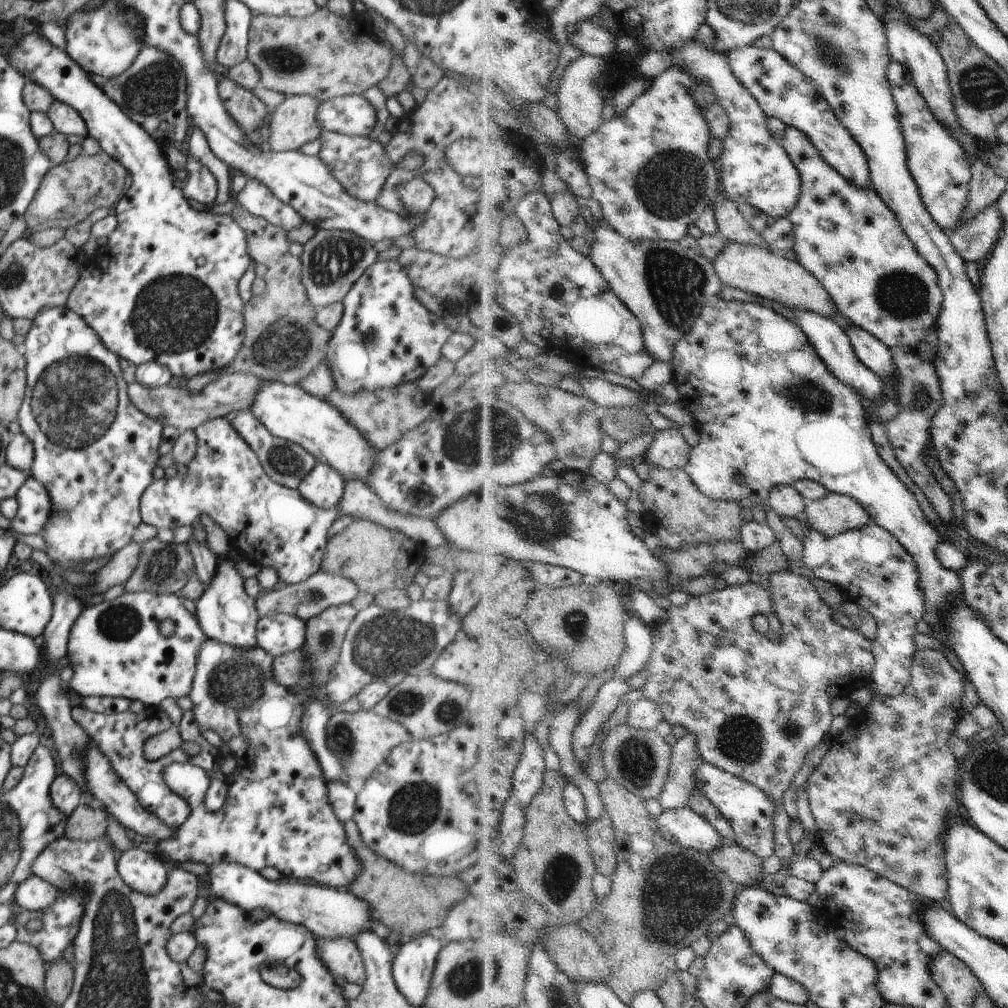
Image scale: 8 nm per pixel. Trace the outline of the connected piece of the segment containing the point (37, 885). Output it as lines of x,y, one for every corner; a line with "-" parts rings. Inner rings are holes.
32,875
16,888
13,904
18,909
41,913
50,904
54,904
58,893
59,890
55,886
52,886
52,884
39,876

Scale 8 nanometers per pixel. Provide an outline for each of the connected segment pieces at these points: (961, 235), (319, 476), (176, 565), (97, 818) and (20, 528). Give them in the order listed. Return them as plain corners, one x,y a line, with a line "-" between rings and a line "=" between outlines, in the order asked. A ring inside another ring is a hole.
997,201
985,207
967,224
949,232
950,242
964,261
979,264
993,252
1002,234
1003,219
=
317,461
297,490
315,506
323,509
336,507
344,495
345,479
332,466
=
157,537
141,545
142,559
135,572
124,584
125,593
151,591
154,594
180,594
183,587
195,576
195,565
188,544
165,544
=
88,801
78,804
68,817
65,836
73,841
105,838
108,835
108,816
102,809
101,806
94,803
91,805
=
28,477
14,496
18,504
17,514
11,522
11,531
20,534
39,534
49,518
51,503
48,494
33,477

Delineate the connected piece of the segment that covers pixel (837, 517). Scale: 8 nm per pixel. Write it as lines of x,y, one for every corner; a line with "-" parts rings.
831,493
828,497
808,505
805,515
815,530
830,539
864,529
874,522
862,504
852,496
839,493

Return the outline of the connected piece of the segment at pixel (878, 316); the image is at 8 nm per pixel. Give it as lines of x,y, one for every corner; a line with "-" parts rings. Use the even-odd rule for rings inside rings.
790,127
782,144
803,178
804,196
789,216
795,225
797,261
824,284
838,310
854,325
868,330
892,349
920,345
939,321
943,290
939,286
939,276
908,235
899,214
888,206
875,187
862,190
844,178
802,130

